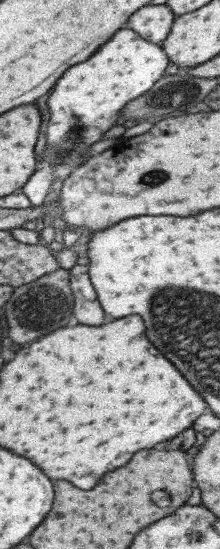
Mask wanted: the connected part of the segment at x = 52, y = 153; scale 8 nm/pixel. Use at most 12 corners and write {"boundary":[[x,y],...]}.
{"boundary":[[123,27],[46,100],[41,161],[17,192],[42,204],[129,100],[160,80],[160,44]]}

